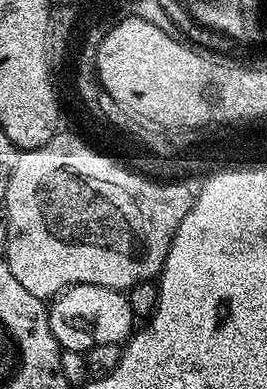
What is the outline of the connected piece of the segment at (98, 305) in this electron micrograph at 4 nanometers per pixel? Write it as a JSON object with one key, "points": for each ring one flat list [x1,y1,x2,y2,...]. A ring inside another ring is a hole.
{"points":[[70,286,49,306,49,324,53,328,53,336,67,352,86,352,95,345,126,343,136,322,135,314,131,311,130,297,124,291,110,290,104,286]]}

